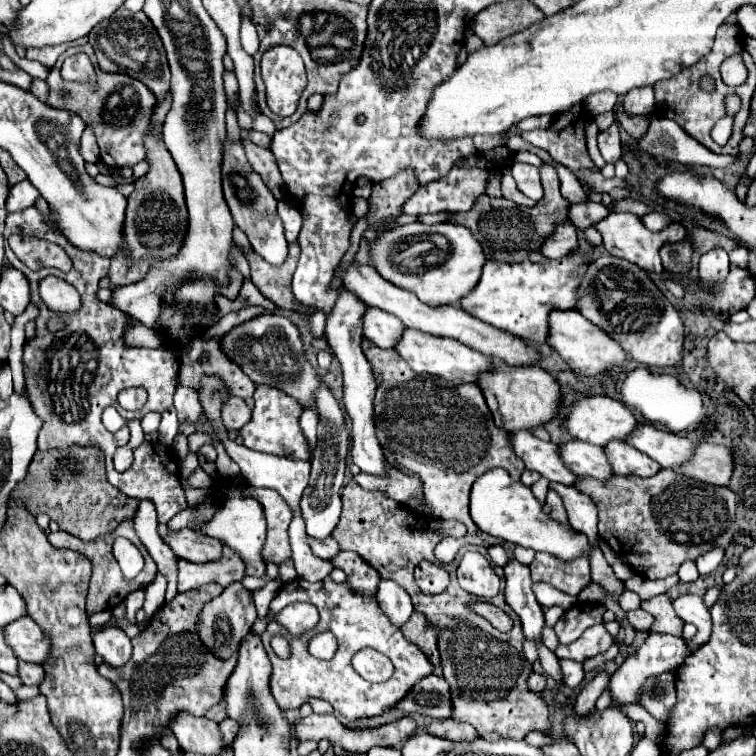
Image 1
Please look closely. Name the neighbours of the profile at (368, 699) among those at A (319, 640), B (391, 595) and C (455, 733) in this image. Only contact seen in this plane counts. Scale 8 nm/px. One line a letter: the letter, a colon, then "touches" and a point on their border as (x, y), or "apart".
A: touches (318, 657)
B: touches (385, 614)
C: apart

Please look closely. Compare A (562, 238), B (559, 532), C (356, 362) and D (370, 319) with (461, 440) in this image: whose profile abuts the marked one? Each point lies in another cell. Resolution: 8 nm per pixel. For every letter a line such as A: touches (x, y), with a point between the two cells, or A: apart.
A: apart
B: touches (469, 494)
C: touches (373, 420)
D: touches (375, 344)

